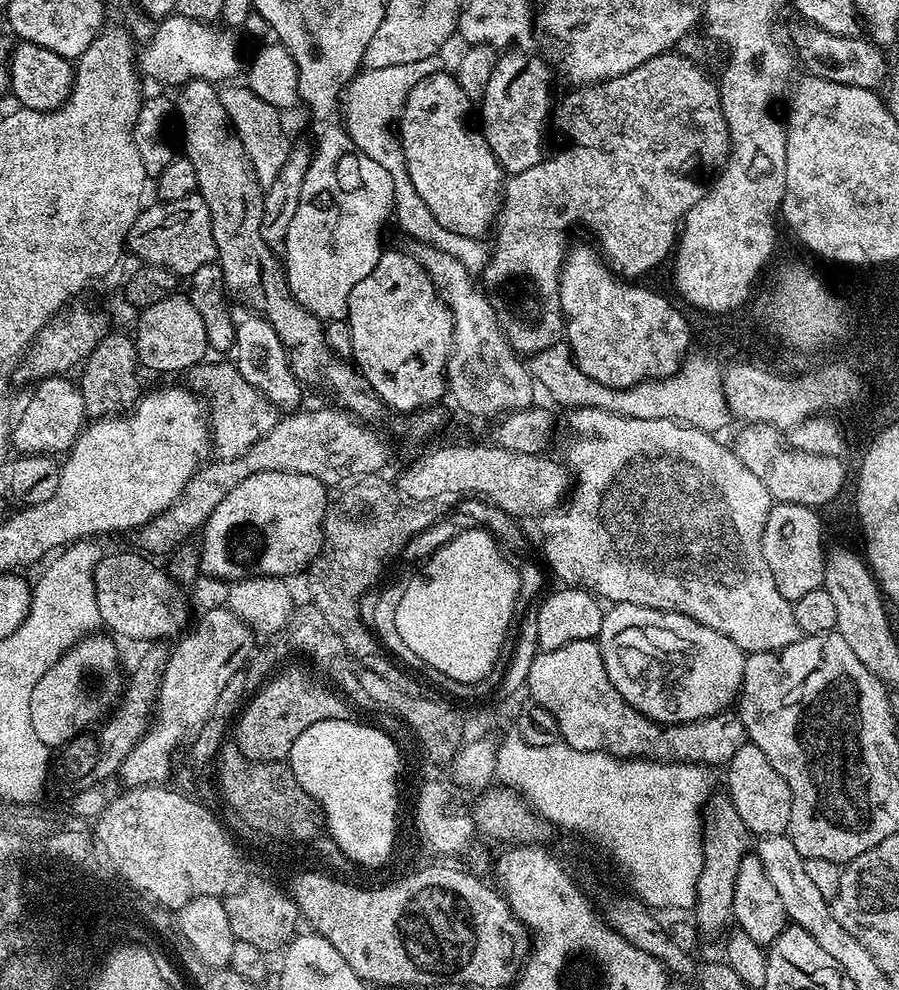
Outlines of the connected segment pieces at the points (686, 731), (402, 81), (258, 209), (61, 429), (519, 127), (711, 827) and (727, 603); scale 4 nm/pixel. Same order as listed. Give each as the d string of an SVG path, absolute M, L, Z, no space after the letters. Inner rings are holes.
M596 640L569 642L567 646L558 646L558 650L539 651L531 663L526 692L532 695L533 705L544 707L554 716L559 739L574 750L609 752L621 758L724 766L746 743L745 726L732 710L719 712L695 724L668 727L645 718L614 690Z
M441 57L422 58L422 62L406 62L402 66L378 66L377 68L364 68L356 73L351 84L346 88L346 99L342 104L342 116L346 121L346 131L350 139L356 143L360 151L365 152L374 162L382 166L390 174L394 182L394 220L400 223L405 237L427 244L438 246L438 250L446 250L446 254L454 254L462 261L473 274L483 273L484 265L488 263L490 255L489 245L483 239L475 236L454 234L442 226L430 214L426 202L418 190L414 190L414 182L410 182L410 174L406 170L406 162L402 154L402 146L398 132L398 117L403 109L406 98L422 78L441 71Z
M189 80L186 84L179 89L180 97L177 95L174 100L174 112L178 117L178 124L180 120L180 128L184 131L184 148L182 144L182 154L190 162L194 162L194 174L196 175L196 192L204 199L206 206L210 210L210 218L212 219L212 229L214 230L214 242L216 243L216 254L218 257L218 263L222 274L224 275L224 287L233 301L239 302L248 308L255 311L261 318L274 328L274 334L278 334L278 338L284 343L284 347L288 349L288 361L292 363L292 373L300 379L301 385L308 386L313 384L316 388L321 388L324 392L329 392L333 396L335 403L339 405L341 409L347 410L352 413L353 416L365 421L372 422L372 419L376 416L376 408L378 409L378 401L376 399L376 393L372 391L372 387L366 382L366 378L360 373L347 359L341 358L337 353L332 351L330 345L328 345L328 338L326 335L325 325L314 314L310 314L303 306L295 300L292 296L292 291L288 285L288 274L284 270L281 257L270 246L266 246L266 242L262 242L262 202L264 201L264 188L256 181L256 175L254 174L254 166L250 162L250 154L246 154L246 146L242 146L242 142L238 138L238 134L233 132L229 123L226 110L222 106L220 101L220 92L218 91L215 83L206 80Z
M67 375L49 376L35 385L36 393L29 398L28 405L18 412L12 426L10 444L17 453L34 456L64 454L80 437L86 427L84 402L79 383L68 379L72 378Z
M508 50L497 55L494 74L490 74L490 83L486 86L483 100L479 101L480 124L486 142L494 154L494 158L500 163L505 173L515 174L525 172L539 164L542 159L540 153L540 139L544 136L544 127L548 124L548 111L553 111L552 92L548 87L552 84L552 72L548 64L540 56L527 56L524 52Z
M727 791L711 793L706 804L706 821L702 826L704 837L704 865L696 887L696 903L694 905L694 923L701 937L716 936L732 920L732 903L734 902L734 886L738 882L738 866L742 866L742 858L750 852L750 833L746 822L742 822L742 814L728 797Z
M574 408L567 415L569 426L580 435L577 440L569 442L568 460L566 459L567 467L574 470L574 487L567 503L555 512L545 515L542 520L544 556L560 582L568 586L583 586L612 604L637 604L689 616L694 618L694 622L702 622L702 626L710 626L710 630L718 630L718 634L726 634L726 638L730 638L730 642L738 645L745 654L778 650L801 639L802 633L792 609L793 601L778 594L778 586L774 586L774 574L770 572L766 554L762 552L762 530L766 530L766 518L774 501L758 474L746 470L746 466L742 466L742 462L729 445L727 448L726 445L719 444L717 437L711 432L690 428L676 420L616 416L613 412L601 408Z

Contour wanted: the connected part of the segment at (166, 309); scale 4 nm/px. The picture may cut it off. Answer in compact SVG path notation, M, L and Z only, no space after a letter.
M173 294L163 298L160 302L150 305L139 313L136 320L136 359L141 369L149 368L152 372L184 372L187 373L195 364L209 355L210 349L206 342L206 329L202 323L202 317L198 315L198 309L194 302L190 302L187 295Z

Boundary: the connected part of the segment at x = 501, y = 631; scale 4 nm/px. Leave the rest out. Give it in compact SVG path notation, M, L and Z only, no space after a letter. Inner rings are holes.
M469 527L469 532L457 531L448 544L433 553L424 567L424 576L408 588L408 596L400 604L400 636L408 640L410 650L420 652L424 660L431 660L436 668L448 672L446 678L462 684L476 686L492 672L500 647L508 636L508 627L514 624L515 602L519 596L519 574L517 569L503 556L501 545L491 533L481 527Z

